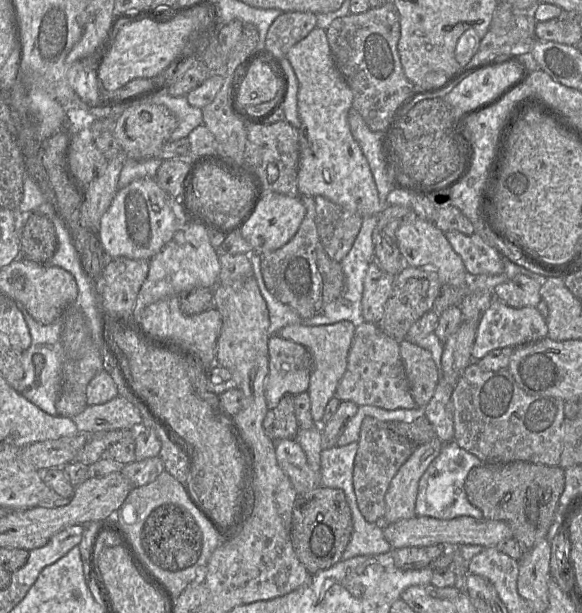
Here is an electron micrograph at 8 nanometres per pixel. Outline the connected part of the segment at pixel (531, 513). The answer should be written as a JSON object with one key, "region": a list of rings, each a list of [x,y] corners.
{"region":[[[512,462],[472,468],[464,482],[464,490],[469,503],[483,513],[483,519],[502,521],[510,527],[522,556],[546,538],[549,528],[555,521],[564,484],[564,469],[559,466]]]}

